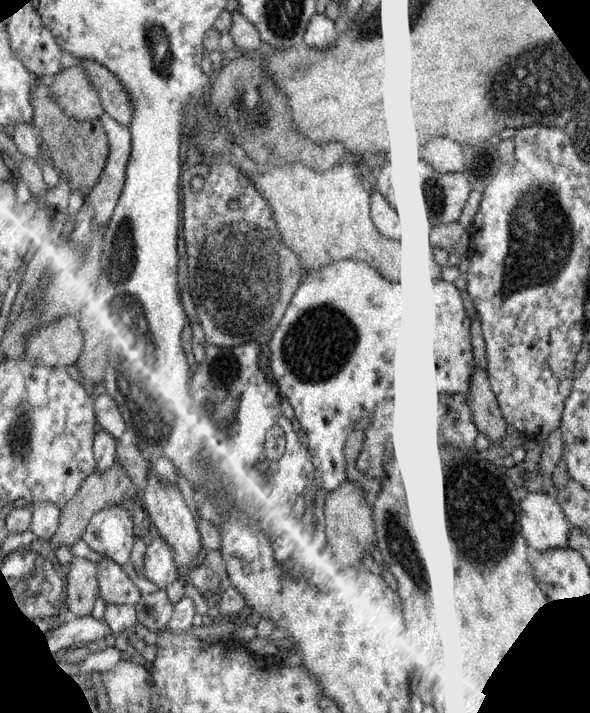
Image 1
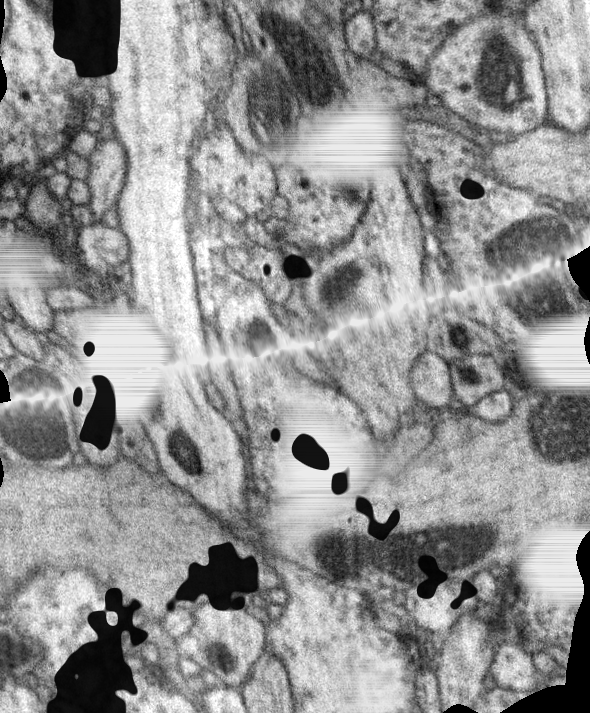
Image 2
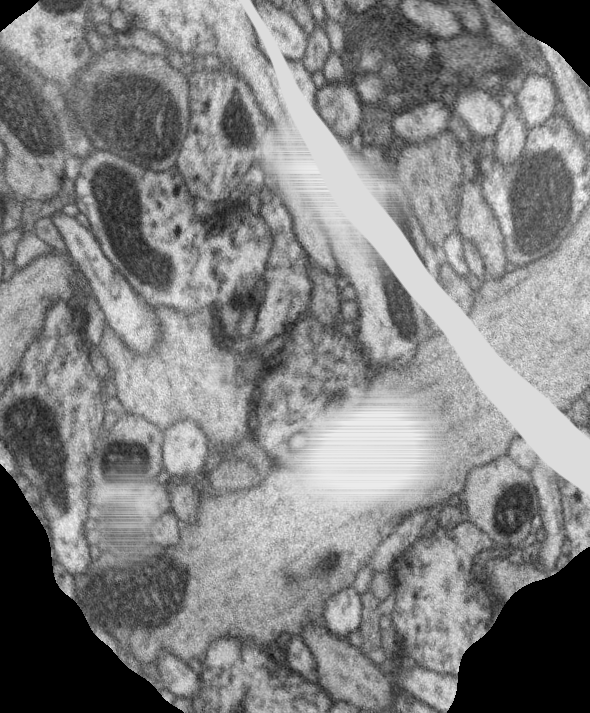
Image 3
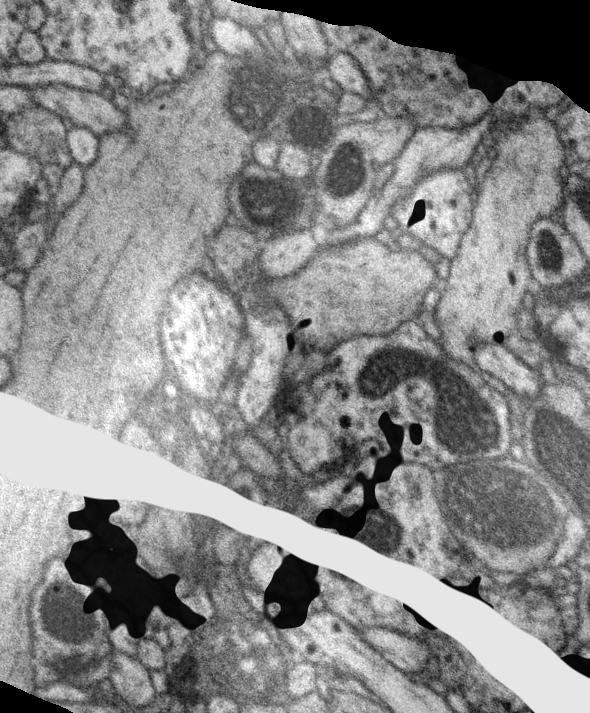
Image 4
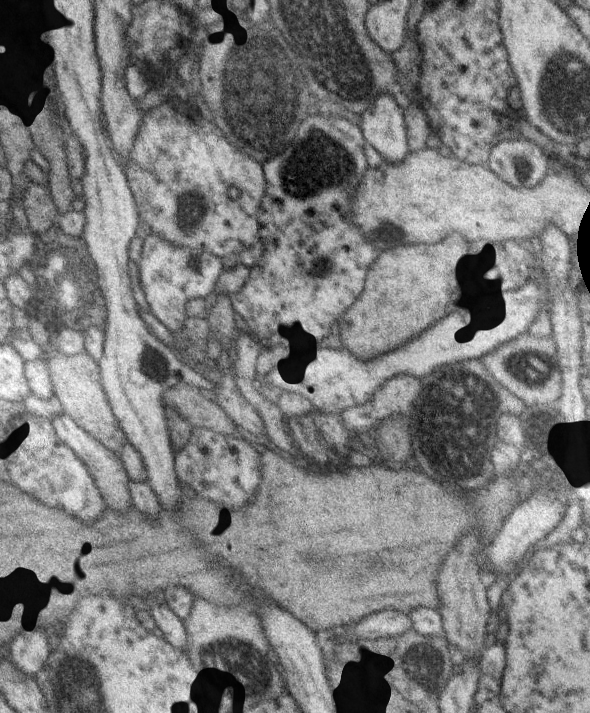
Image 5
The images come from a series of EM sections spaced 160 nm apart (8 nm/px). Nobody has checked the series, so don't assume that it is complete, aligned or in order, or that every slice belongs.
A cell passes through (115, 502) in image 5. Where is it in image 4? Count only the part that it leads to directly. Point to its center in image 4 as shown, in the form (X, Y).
(122, 636)

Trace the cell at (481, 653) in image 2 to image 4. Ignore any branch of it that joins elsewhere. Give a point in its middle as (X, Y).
(96, 113)

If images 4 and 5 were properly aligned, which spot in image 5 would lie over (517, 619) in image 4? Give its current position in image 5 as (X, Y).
(162, 46)

